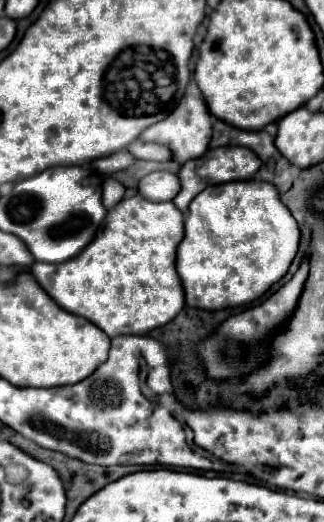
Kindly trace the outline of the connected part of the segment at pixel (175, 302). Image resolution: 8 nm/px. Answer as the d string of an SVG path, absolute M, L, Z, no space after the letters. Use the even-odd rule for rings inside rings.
M135 195L119 201L109 209L103 227L95 239L81 251L81 255L65 263L35 263L31 273L47 295L65 311L85 317L109 337L145 335L169 323L185 305L181 279L175 271L175 251L183 239L183 213L173 203L153 203Z

